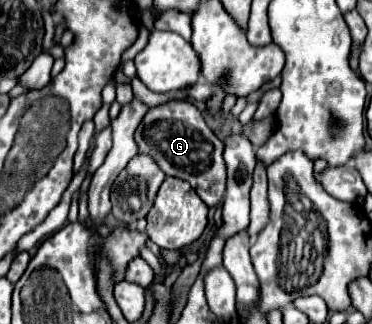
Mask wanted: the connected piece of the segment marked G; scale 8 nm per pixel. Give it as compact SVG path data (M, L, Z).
M173 100L163 106L151 108L143 116L135 132L135 142L139 146L139 152L153 156L167 176L187 180L209 208L219 206L225 194L223 142L213 134L213 130L205 124L201 112L191 102Z

